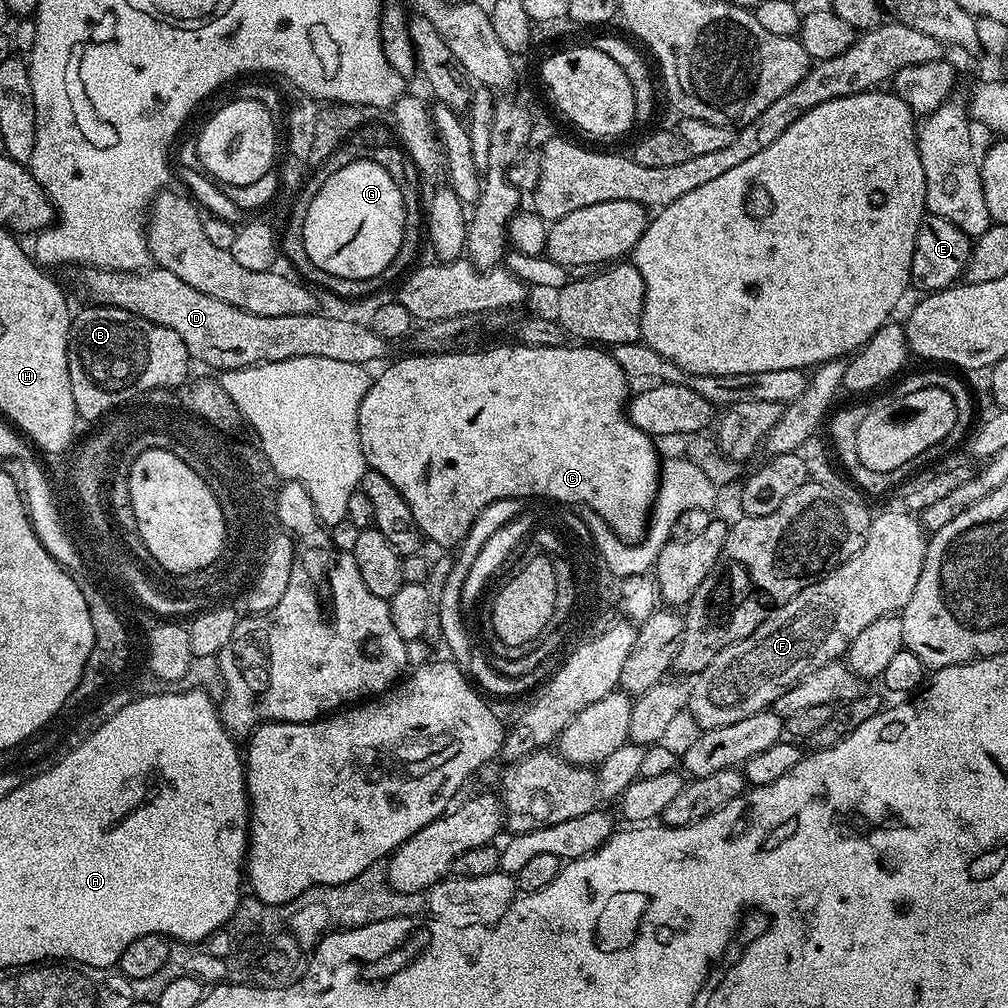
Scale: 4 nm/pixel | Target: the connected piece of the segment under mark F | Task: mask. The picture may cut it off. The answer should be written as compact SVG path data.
M903 510L896 512L876 512L872 517L870 534L866 534L866 542L858 554L854 554L844 564L827 572L819 580L806 586L790 602L775 608L742 642L734 642L726 646L706 666L706 670L695 673L688 690L687 715L696 719L697 729L730 726L730 722L738 722L742 718L750 718L750 714L758 714L771 709L772 704L790 686L794 686L806 674L816 668L839 661L847 653L850 642L870 626L870 622L878 622L878 618L899 613L910 602L910 594L914 594L914 586L918 586L918 574L922 574L922 562L926 558L928 536L926 529L915 515Z

